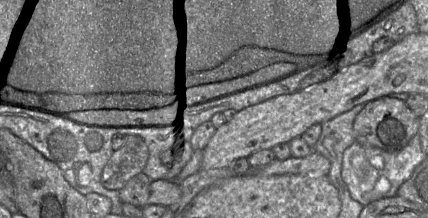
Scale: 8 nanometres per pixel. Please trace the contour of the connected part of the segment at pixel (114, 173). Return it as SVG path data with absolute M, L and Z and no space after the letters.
M137 135L127 136L124 144L115 150L103 168L101 184L108 190L120 190L135 175L144 170L148 160L148 147L145 141Z

